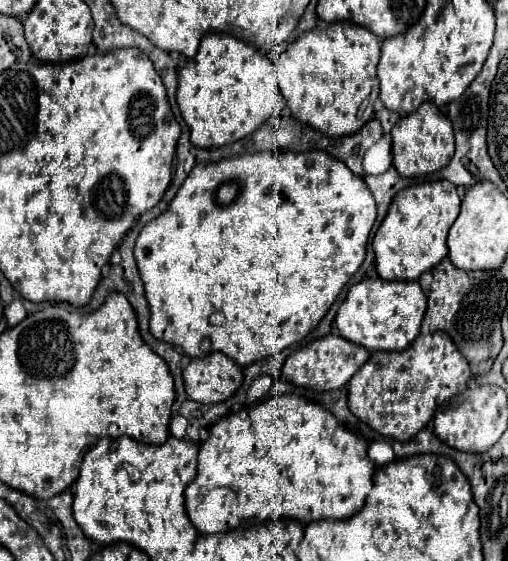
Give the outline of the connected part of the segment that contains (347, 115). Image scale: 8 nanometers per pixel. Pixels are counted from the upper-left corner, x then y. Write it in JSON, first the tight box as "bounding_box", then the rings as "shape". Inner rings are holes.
{"bounding_box":[277,23,379,137],"shape":[[[331,23],[325,29],[311,29],[297,37],[279,55],[277,77],[293,117],[313,129],[341,137],[359,131],[373,117],[373,103],[379,95],[375,67],[379,63],[379,39],[357,23]]]}

